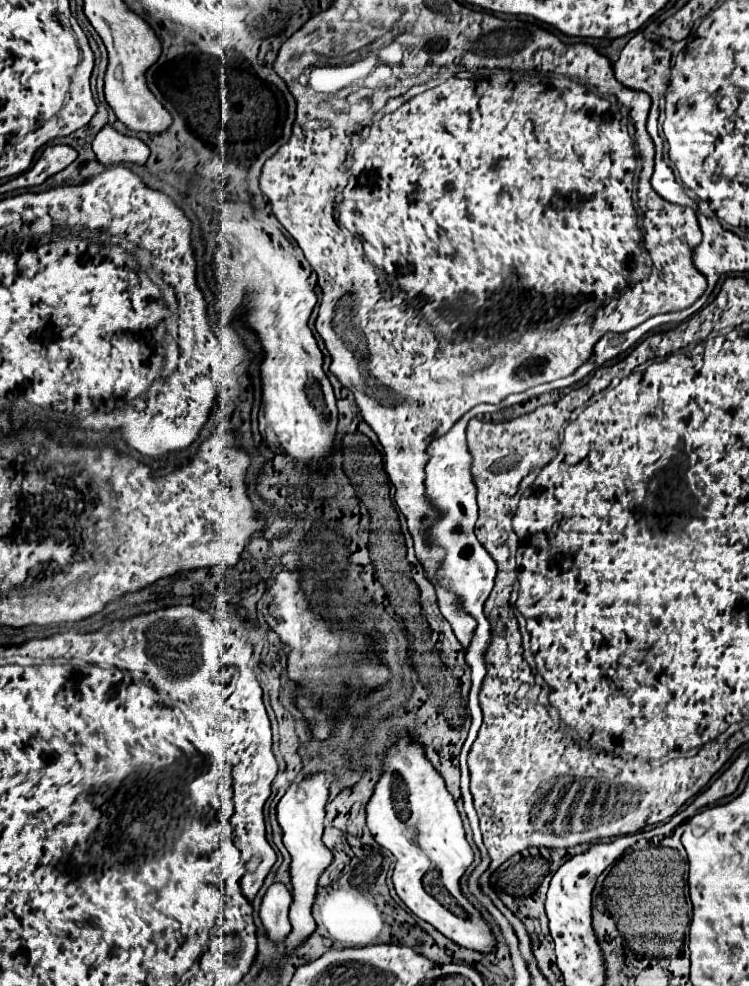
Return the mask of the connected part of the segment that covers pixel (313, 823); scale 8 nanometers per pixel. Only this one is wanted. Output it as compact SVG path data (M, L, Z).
M310 772L302 776L300 780L292 782L286 790L286 794L278 802L278 824L284 830L284 846L288 848L292 856L290 872L292 872L292 896L294 902L290 906L290 922L292 932L286 938L286 950L290 952L300 940L304 940L312 930L316 928L314 918L310 914L314 894L316 894L316 882L320 874L326 870L326 866L332 862L332 854L322 844L322 820L324 820L324 806L328 800L328 786L326 786L326 774L324 772Z

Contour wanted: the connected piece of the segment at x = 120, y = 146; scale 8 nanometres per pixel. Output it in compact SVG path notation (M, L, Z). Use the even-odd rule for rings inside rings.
M106 124L92 142L94 154L102 164L110 162L136 162L144 164L150 150L140 138L130 138L116 132L110 124Z

